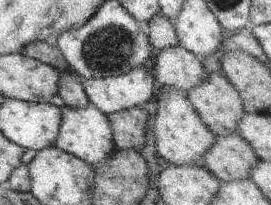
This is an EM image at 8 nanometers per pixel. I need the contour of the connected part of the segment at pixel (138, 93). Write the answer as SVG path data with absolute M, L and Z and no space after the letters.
M146 68L131 69L125 75L86 79L82 86L90 103L106 116L139 107L157 97L153 75Z

